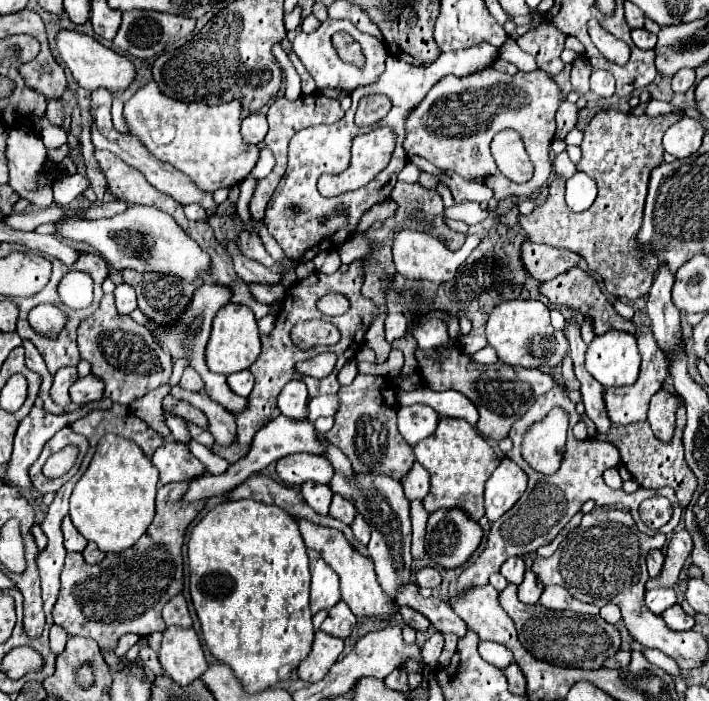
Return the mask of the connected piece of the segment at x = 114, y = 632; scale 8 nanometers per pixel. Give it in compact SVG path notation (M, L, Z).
M190 481L186 483L168 483L162 485L158 489L158 497L156 497L156 515L152 525L148 527L148 531L126 551L120 553L110 553L106 555L106 559L102 563L96 565L88 565L82 557L82 553L68 553L66 555L66 563L60 575L60 595L58 601L54 605L54 623L64 627L64 629L72 629L70 635L82 635L82 637L90 637L94 639L102 651L114 651L114 647L118 645L118 639L124 633L136 633L138 637L148 637L156 631L166 629L164 621L162 621L162 607L164 603L168 603L174 595L182 593L184 587L184 559L182 559L182 543L184 543L184 535L188 525L194 521L194 517L204 509L206 499L204 501L184 501L184 493L188 489Z

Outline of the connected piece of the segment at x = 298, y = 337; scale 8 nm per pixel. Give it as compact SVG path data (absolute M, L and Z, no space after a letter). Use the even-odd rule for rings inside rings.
M324 319L318 321L300 321L292 329L292 343L302 351L318 347L318 345L332 345L340 339L340 331Z

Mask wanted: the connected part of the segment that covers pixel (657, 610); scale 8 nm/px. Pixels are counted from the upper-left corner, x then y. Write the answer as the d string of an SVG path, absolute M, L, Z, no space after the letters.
M650 589L646 591L646 607L654 613L660 615L668 607L676 603L676 591L674 589Z

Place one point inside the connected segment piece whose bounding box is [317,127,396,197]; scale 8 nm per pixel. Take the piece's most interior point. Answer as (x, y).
(372, 151)

